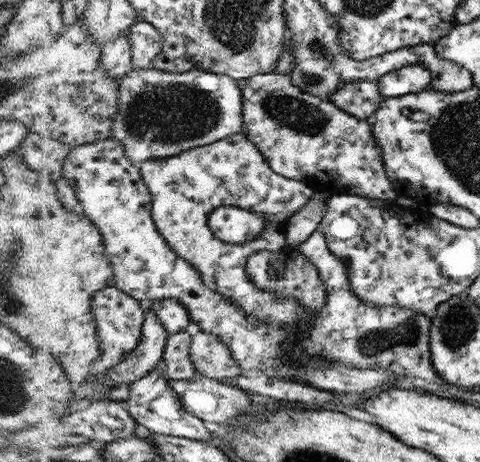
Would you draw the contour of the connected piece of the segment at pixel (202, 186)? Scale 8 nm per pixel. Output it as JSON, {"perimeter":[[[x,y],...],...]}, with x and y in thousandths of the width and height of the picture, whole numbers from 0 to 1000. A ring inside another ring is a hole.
{"perimeter":[[[506,286],[433,316],[383,327],[373,335],[306,346],[292,361],[300,390],[306,392],[323,426],[319,459],[331,498],[373,554],[379,554],[385,563],[392,563],[392,569],[400,569],[417,584],[427,615],[435,623],[475,647],[488,649],[517,680],[533,680],[550,697],[563,697],[563,701],[575,701],[575,706],[621,697],[625,688],[646,680],[646,669],[638,660],[629,660],[621,647],[594,645],[569,628],[548,628],[517,595],[517,569],[525,554],[548,543],[590,545],[602,535],[598,528],[600,476],[615,459],[638,448],[648,433],[654,411],[646,403],[575,372],[540,314],[521,303]],[[465,446],[500,448],[554,468],[556,487],[550,504],[540,515],[513,526],[492,528],[458,519],[450,513],[448,498],[440,494],[440,468],[452,450]]]}

